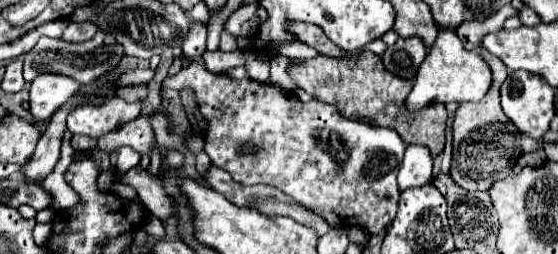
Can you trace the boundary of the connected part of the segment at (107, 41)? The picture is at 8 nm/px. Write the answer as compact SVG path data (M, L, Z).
M98 30L92 40L86 40L82 44L70 44L54 38L40 38L40 42L24 56L24 80L32 82L34 76L38 76L38 72L66 72L68 76L74 76L74 80L82 84L92 84L102 74L116 68L122 56L124 56L122 44L118 44L116 36L108 30Z

